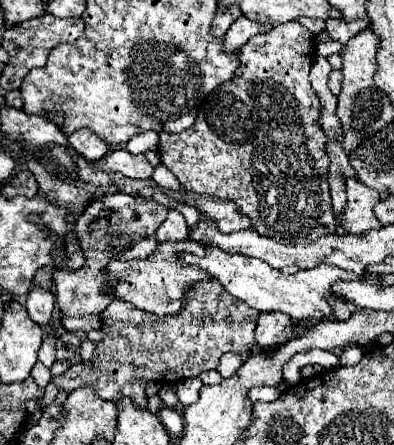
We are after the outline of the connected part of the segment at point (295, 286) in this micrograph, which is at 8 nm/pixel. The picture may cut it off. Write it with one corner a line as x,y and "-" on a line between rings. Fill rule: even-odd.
211,246
205,248
205,256
195,254
181,254
181,262
195,264
215,280
219,280
229,294
247,302
251,308
259,312
285,312
291,316
293,322
321,322
321,320
335,320
331,300
343,300
333,292
333,284
339,280
359,280
361,276
341,270
337,266
317,266
311,270
299,270
297,274
285,276
277,268
265,264
259,258
247,258
241,254
225,254
221,250
213,250

